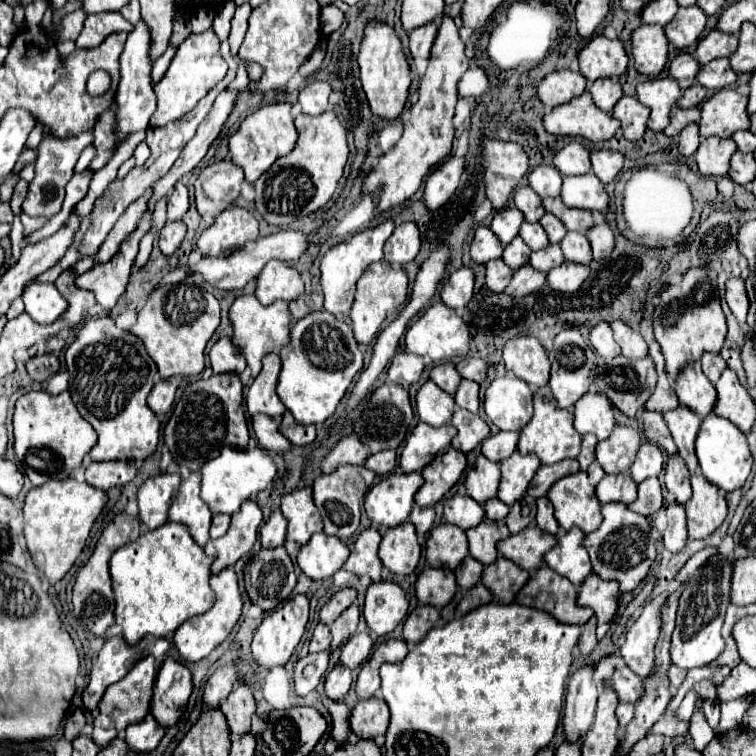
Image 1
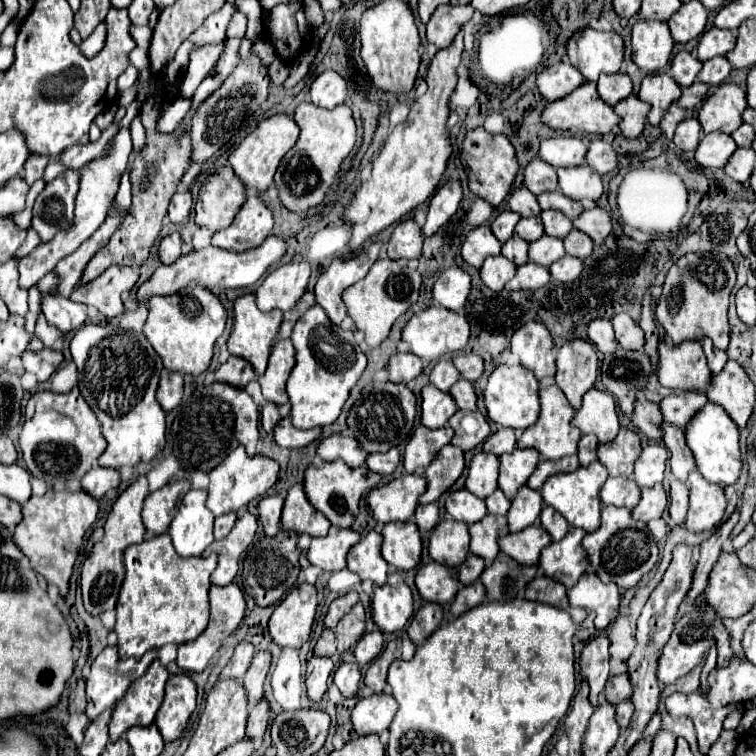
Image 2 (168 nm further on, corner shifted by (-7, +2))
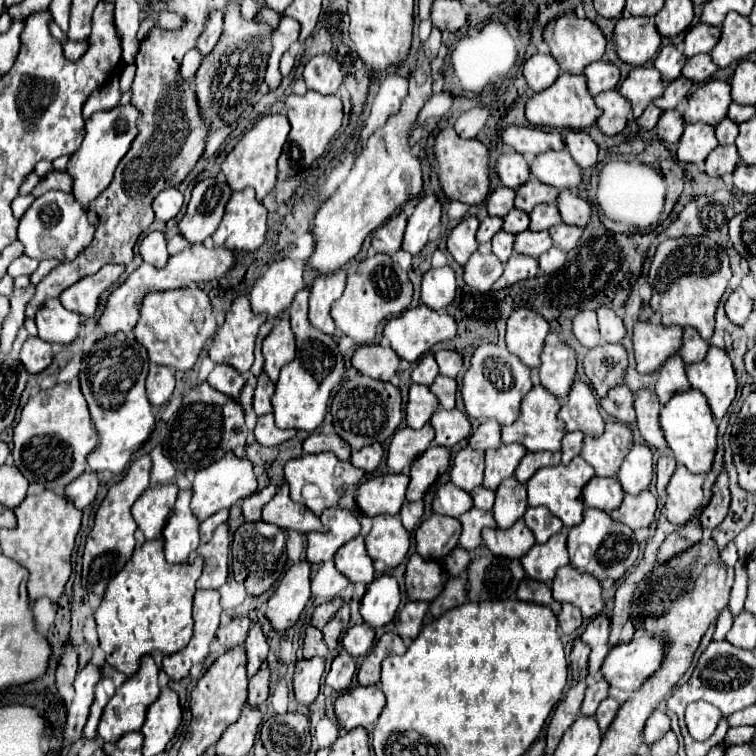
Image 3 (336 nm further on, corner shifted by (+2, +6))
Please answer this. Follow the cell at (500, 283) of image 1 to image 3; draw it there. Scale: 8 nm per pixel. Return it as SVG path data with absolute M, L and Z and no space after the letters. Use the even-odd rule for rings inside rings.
M476 250L464 264L464 282L478 292L490 292L492 284L502 276L502 272L504 266L492 252L482 254Z

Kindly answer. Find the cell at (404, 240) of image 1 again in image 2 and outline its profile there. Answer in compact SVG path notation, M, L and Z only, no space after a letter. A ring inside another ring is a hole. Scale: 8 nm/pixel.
M403 220L391 234L387 254L393 260L419 258L423 248L423 232L413 220Z

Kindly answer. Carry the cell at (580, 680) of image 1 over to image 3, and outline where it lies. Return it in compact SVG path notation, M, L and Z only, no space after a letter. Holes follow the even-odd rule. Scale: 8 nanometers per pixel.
M600 614L594 620L590 620L590 624L586 626L586 630L580 636L592 648L590 660L588 660L588 672L590 674L596 674L600 670L604 656L610 650L608 634L610 634L610 620L608 620L606 614Z

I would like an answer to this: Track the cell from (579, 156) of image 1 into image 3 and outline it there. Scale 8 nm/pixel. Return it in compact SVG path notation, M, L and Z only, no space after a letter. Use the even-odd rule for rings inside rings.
M508 126L502 132L502 142L522 154L526 160L548 150L564 148L564 138L558 132L546 132L534 126Z

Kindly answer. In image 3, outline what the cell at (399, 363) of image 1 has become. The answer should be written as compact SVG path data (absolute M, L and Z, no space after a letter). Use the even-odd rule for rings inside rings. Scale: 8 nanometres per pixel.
M366 344L358 346L356 352L352 354L352 366L374 380L390 380L396 370L398 370L400 358L390 346L380 346L380 344Z

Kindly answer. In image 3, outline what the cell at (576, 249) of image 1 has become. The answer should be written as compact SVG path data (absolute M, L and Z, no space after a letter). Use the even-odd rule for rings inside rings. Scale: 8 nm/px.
M556 224L556 228L550 228L550 236L552 236L552 240L554 240L554 244L558 248L568 252L568 250L572 250L578 244L578 240L582 236L582 228L566 226L566 224Z

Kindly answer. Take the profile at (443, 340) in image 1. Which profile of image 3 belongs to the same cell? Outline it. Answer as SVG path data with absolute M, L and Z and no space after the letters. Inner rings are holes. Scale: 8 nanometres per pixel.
M416 306L416 308L408 308L406 312L402 312L396 318L390 318L384 326L384 338L388 338L392 350L408 362L416 362L420 356L424 356L434 344L442 342L442 340L450 340L456 336L456 322L454 318L450 318L448 314L438 314L434 310L430 310L428 306Z

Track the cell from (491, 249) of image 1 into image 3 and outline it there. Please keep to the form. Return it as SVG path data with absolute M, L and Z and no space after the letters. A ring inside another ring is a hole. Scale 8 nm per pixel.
M466 216L448 236L446 248L452 254L452 258L464 266L466 260L470 258L472 252L478 250L476 242L476 230L478 230L478 218L476 216Z

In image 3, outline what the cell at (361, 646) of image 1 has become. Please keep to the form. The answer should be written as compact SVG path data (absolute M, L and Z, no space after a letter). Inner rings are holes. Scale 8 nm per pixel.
M360 624L360 626L350 626L342 638L342 646L354 656L354 658L362 658L366 656L372 646L374 646L374 628L370 628L368 624Z

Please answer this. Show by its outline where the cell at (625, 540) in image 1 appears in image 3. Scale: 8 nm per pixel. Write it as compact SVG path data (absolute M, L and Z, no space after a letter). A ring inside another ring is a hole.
M586 508L584 510L584 520L580 526L572 526L568 530L568 554L570 554L570 564L594 576L596 580L620 580L636 562L638 558L638 542L632 536L632 530L620 522L614 522L608 512L600 512L596 508Z

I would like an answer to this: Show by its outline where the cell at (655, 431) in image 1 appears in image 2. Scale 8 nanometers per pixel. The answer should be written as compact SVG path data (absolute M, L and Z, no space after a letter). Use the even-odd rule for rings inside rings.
M639 398L635 402L635 414L631 420L647 438L661 440L661 424L665 422L661 416L661 408L655 402Z

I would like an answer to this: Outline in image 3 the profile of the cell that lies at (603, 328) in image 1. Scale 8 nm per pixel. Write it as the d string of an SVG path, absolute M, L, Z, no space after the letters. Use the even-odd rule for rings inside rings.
M594 310L578 312L572 320L574 324L574 336L580 340L582 346L594 348L600 344L600 332L598 332L598 320Z

